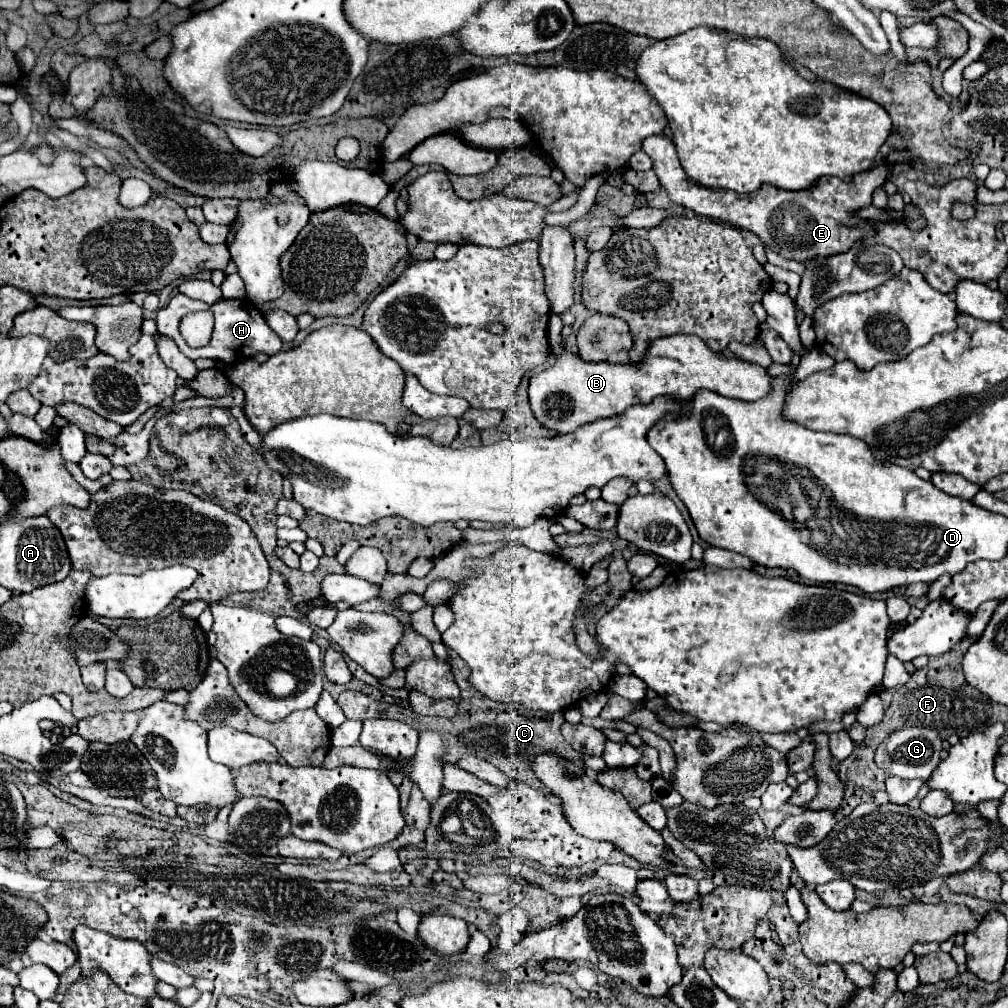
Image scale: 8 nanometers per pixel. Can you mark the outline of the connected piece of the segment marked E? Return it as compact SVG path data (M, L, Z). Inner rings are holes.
M664 133L646 137L642 143L642 149L652 159L652 165L654 165L652 169L656 171L660 185L668 191L674 203L680 203L692 209L696 215L704 215L716 221L726 221L734 227L746 229L756 237L760 237L760 241L766 247L770 247L772 251L780 253L786 259L808 261L816 255L824 257L824 255L842 253L842 251L848 251L856 241L876 235L874 225L870 221L860 219L856 213L862 207L868 207L872 203L872 193L876 187L884 185L890 165L880 165L870 171L858 173L850 183L842 179L826 177L826 179L820 179L808 191L786 191L786 189L764 183L758 191L738 197L736 191L700 187L692 179L688 179L680 165L674 141Z

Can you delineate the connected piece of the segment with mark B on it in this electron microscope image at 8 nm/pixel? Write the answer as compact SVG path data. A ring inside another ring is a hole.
M550 315L548 343L556 363L530 379L530 405L536 419L558 433L572 433L582 425L622 415L628 407L638 403L650 403L656 397L670 397L674 401L686 401L698 389L710 389L724 397L758 401L770 395L772 377L766 367L748 363L742 359L728 359L722 353L714 353L696 335L670 335L648 343L644 357L638 363L592 363L566 351L562 339L562 319Z

